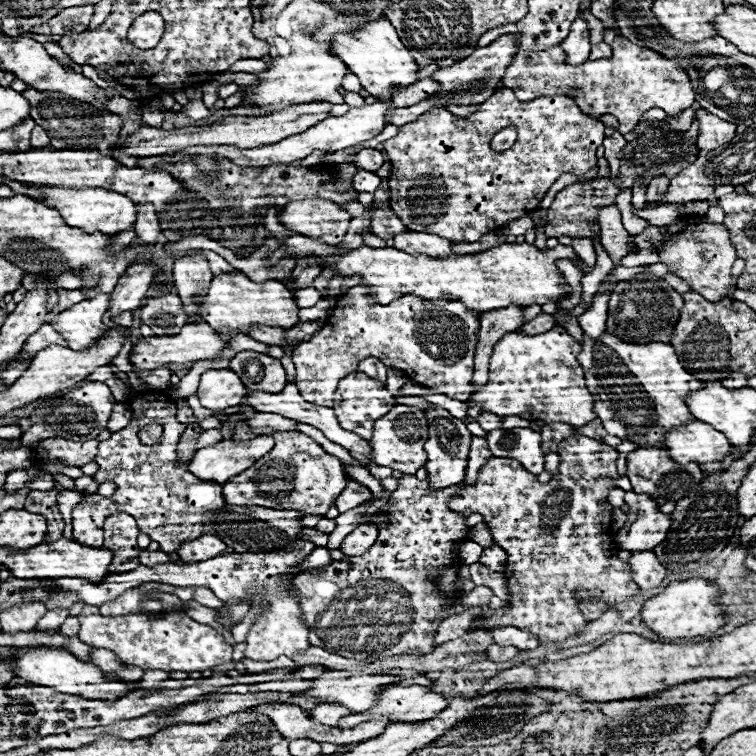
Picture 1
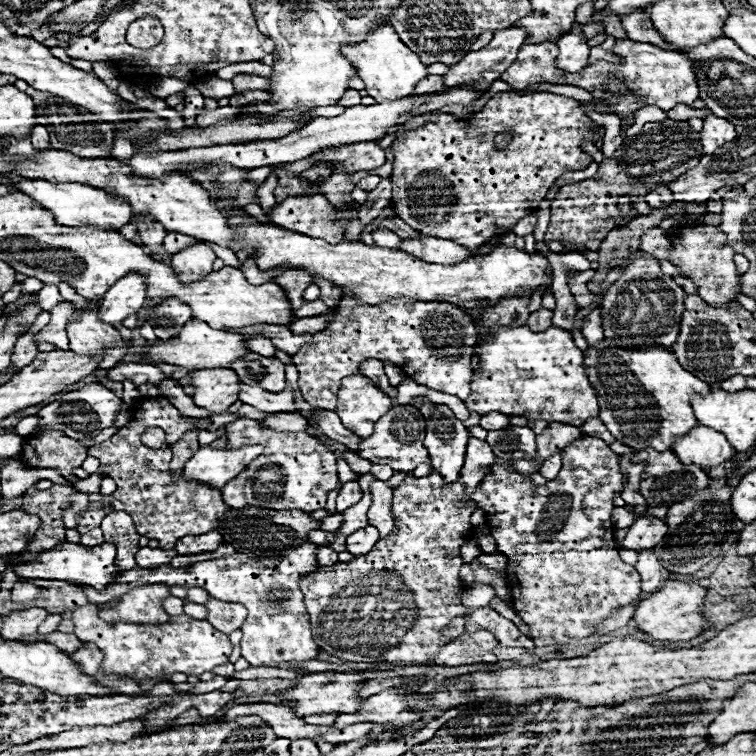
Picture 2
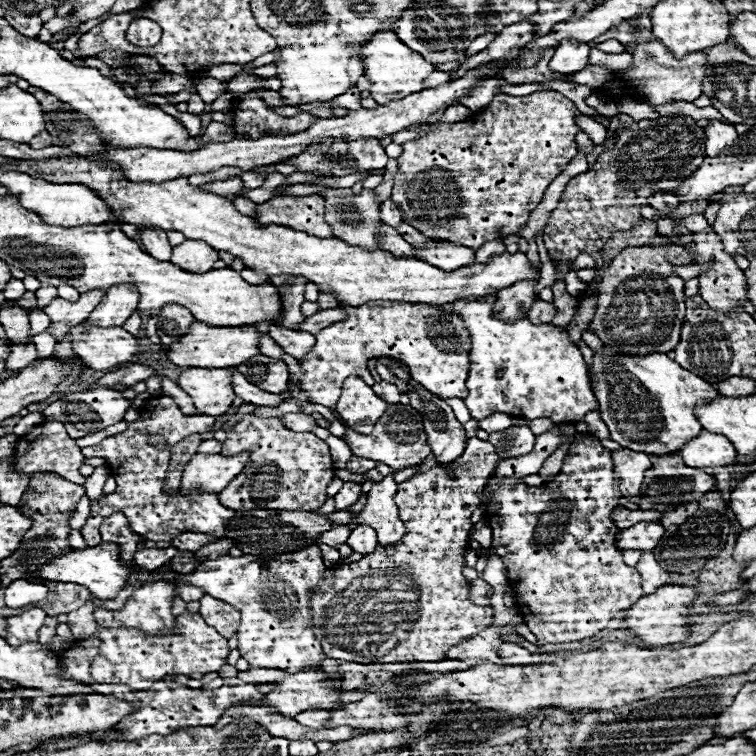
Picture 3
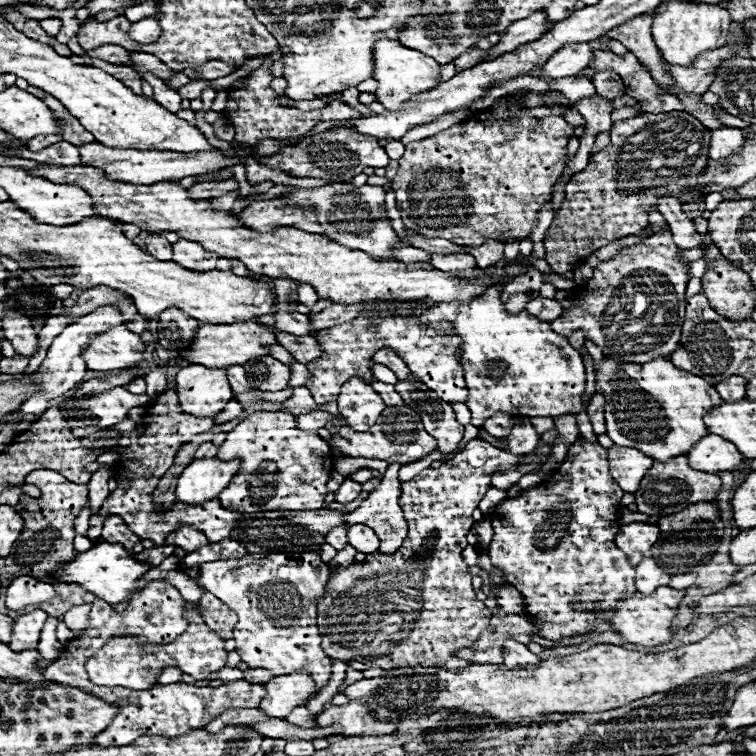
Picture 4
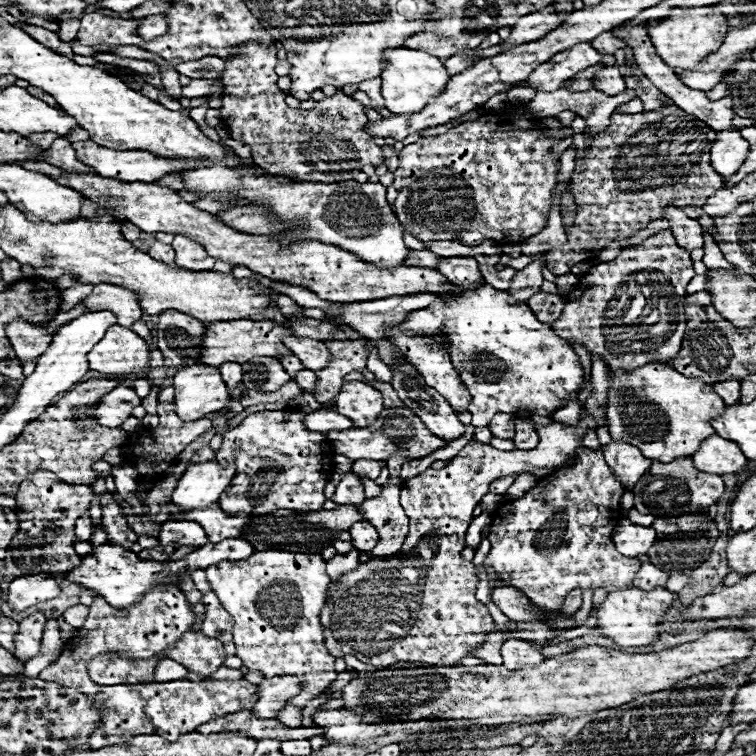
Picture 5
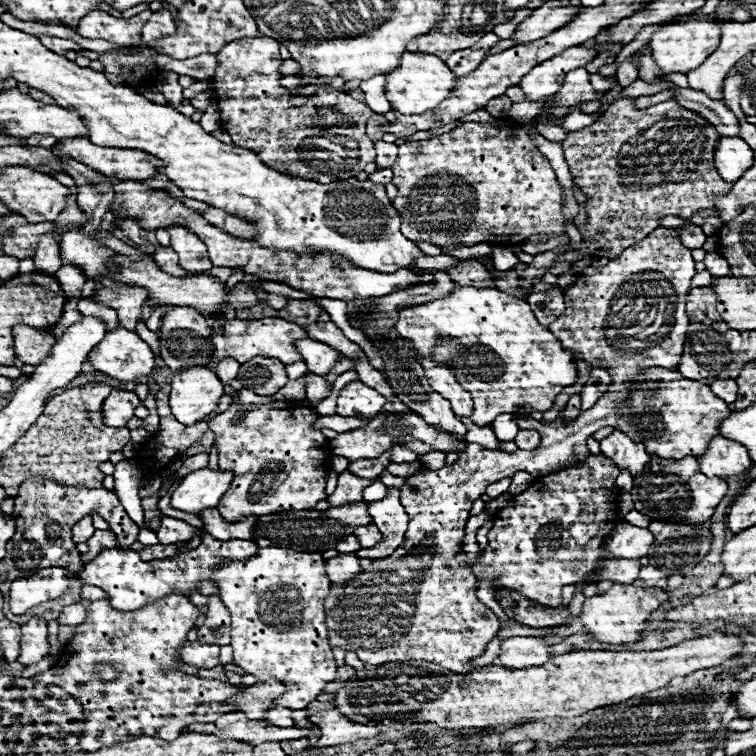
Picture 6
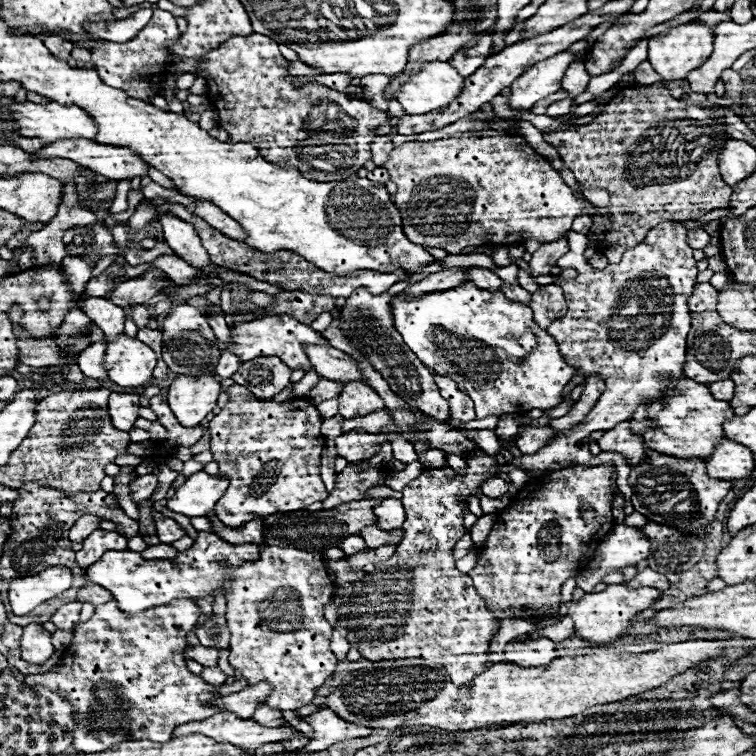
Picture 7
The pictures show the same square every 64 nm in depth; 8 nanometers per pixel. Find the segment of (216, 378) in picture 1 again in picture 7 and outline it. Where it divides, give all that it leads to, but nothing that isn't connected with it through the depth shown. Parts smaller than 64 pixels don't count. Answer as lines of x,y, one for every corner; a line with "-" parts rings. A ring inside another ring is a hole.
202,374
202,378
178,376
168,388
168,404
178,422
186,428
198,426
206,414
212,412
218,396
220,384
210,374

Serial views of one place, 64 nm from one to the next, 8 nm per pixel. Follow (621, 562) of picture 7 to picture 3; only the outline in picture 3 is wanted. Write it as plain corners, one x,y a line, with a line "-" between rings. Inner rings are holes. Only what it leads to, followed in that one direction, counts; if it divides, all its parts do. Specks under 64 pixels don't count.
639,522
620,530
616,535
616,544
620,550
640,550
650,552
656,548
664,534
664,526
660,522

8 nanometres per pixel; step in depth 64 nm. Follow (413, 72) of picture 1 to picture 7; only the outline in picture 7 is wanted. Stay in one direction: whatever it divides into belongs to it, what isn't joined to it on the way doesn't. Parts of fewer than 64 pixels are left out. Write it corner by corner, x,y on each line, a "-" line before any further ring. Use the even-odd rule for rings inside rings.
430,62
396,92
396,100
408,114
426,114
448,106
464,88
464,76
448,62

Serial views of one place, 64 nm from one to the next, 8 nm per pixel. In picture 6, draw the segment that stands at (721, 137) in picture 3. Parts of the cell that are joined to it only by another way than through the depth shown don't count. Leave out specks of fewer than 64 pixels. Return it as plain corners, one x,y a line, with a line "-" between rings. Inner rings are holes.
724,136
716,146
714,162
720,176
732,184
754,164
754,152
742,138

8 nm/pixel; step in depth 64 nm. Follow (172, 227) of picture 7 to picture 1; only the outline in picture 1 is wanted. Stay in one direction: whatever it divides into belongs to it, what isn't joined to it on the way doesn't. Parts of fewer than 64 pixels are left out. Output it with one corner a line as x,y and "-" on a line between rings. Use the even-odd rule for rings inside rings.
200,252
176,258
172,274
174,274
174,286
176,286
176,290
184,302
188,322
202,320
198,316
198,304
192,300
192,296
200,294
212,280
208,260

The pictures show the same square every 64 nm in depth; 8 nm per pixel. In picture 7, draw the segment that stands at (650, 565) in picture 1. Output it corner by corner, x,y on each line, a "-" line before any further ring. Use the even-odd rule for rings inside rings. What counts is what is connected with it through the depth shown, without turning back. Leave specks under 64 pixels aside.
650,568
642,570
640,574
636,574
636,576
634,576
632,580
628,580
626,584
632,586
632,588
650,586
650,588
656,588
656,590
662,590
662,592
666,592
668,586
670,586
670,582
666,580
664,574
658,574
658,572
654,572
654,570
650,570

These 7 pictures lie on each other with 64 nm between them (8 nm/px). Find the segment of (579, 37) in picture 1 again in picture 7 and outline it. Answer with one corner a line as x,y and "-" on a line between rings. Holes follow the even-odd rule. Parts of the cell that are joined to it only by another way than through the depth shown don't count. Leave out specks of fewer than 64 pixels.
556,54
556,58
546,58
544,62
536,62
536,66
532,66
532,70
526,70
520,78
516,78
516,82
512,82
510,90
512,94
508,96
508,106
512,110
530,110
538,100
546,98
548,94
554,94
558,92
562,86
560,86
560,80
566,72
566,68
570,66
570,62
574,60
582,60
582,56
574,56
574,54

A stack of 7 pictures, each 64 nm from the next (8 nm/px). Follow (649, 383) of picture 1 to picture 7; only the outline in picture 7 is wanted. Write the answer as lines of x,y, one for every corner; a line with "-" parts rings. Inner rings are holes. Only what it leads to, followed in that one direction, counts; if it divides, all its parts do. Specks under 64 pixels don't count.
690,378
674,382
664,398
650,402
648,406
640,406
632,414
632,432
640,434
648,448
658,450
662,454
674,458
702,458
712,456
718,442
724,438
722,424
734,418
734,410
728,402
720,402
712,398
708,386
692,382

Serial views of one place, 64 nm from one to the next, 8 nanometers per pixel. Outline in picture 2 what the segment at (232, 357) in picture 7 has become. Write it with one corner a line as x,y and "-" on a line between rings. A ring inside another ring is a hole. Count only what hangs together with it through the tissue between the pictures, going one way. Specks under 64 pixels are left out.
240,382
240,400
262,412
296,412
296,414
300,414
296,410
290,386
284,388
284,392
280,392
280,394
272,394
272,392
260,390
260,386
248,386
248,384

